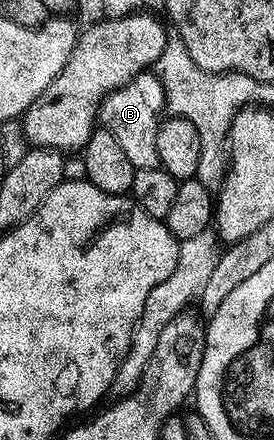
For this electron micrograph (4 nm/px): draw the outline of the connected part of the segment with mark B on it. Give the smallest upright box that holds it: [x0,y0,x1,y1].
[99,73,165,170]

